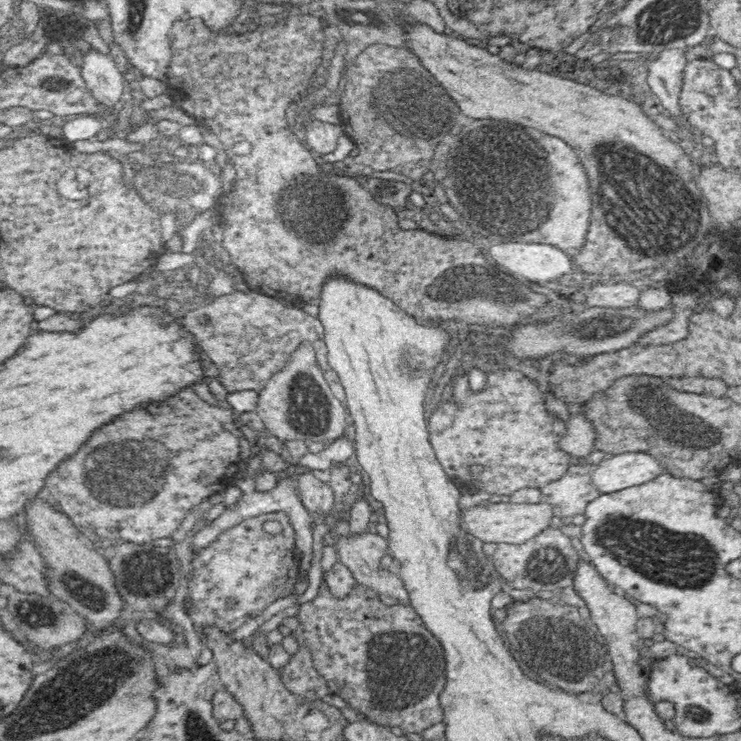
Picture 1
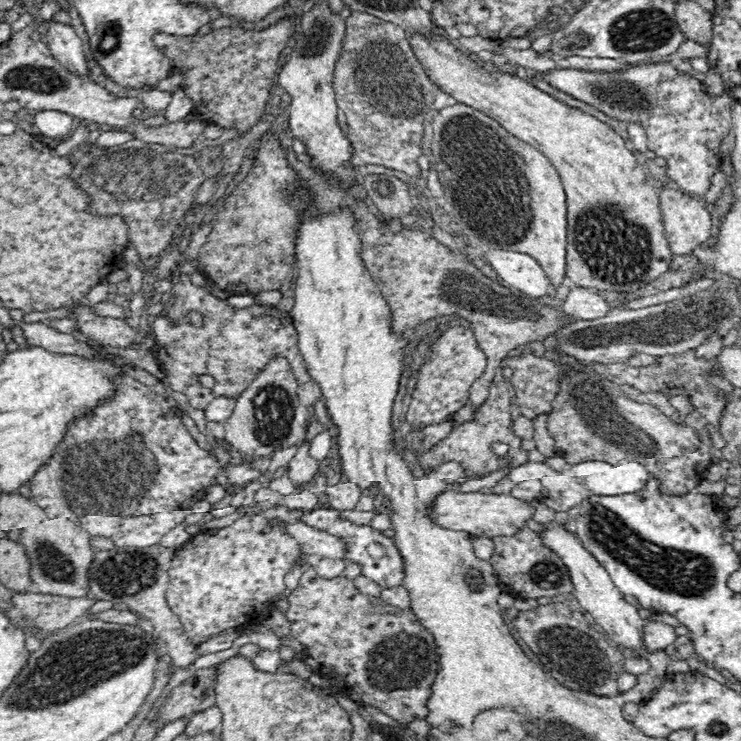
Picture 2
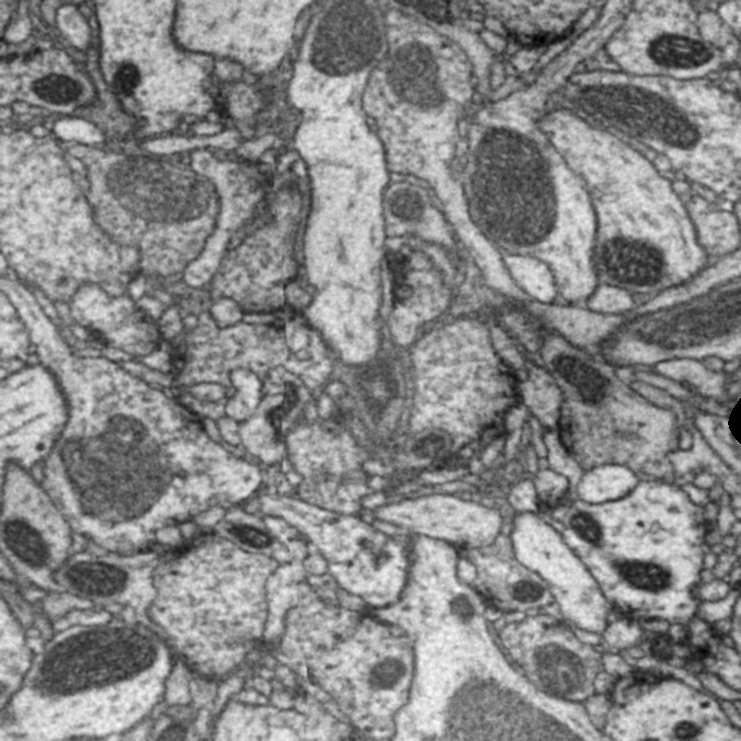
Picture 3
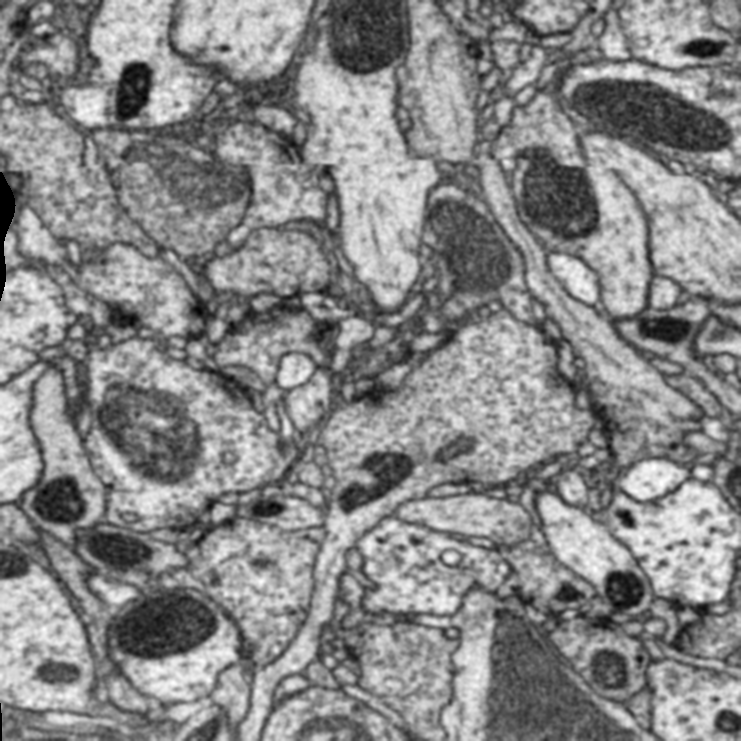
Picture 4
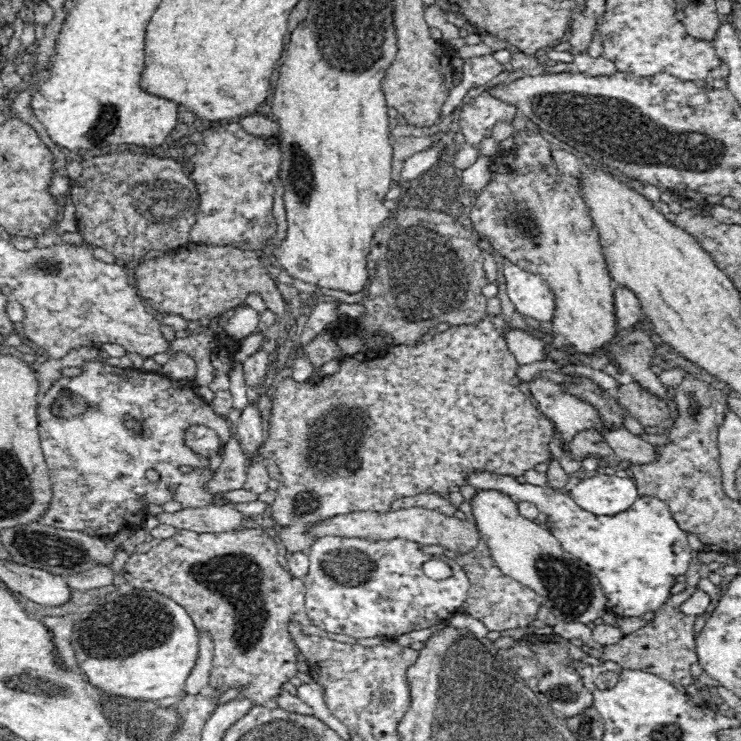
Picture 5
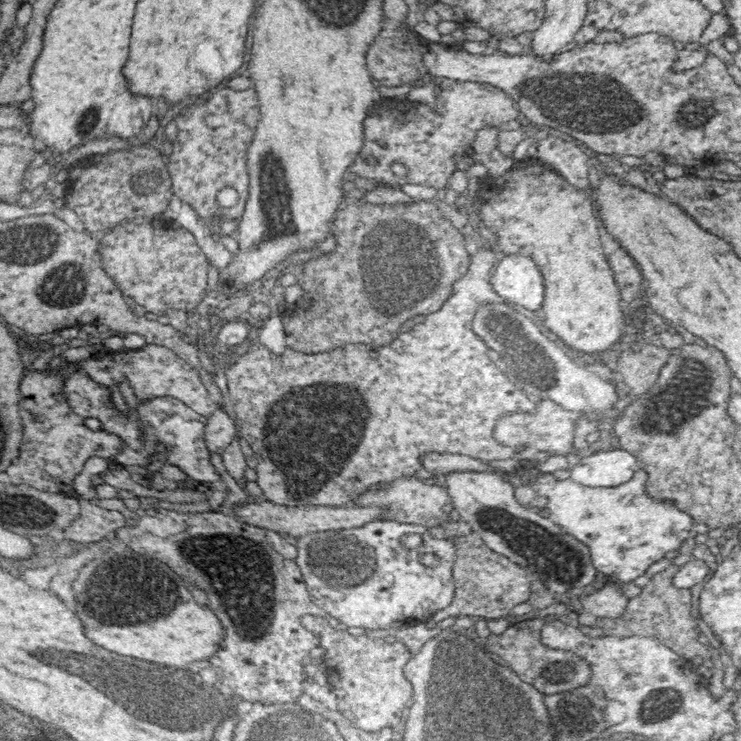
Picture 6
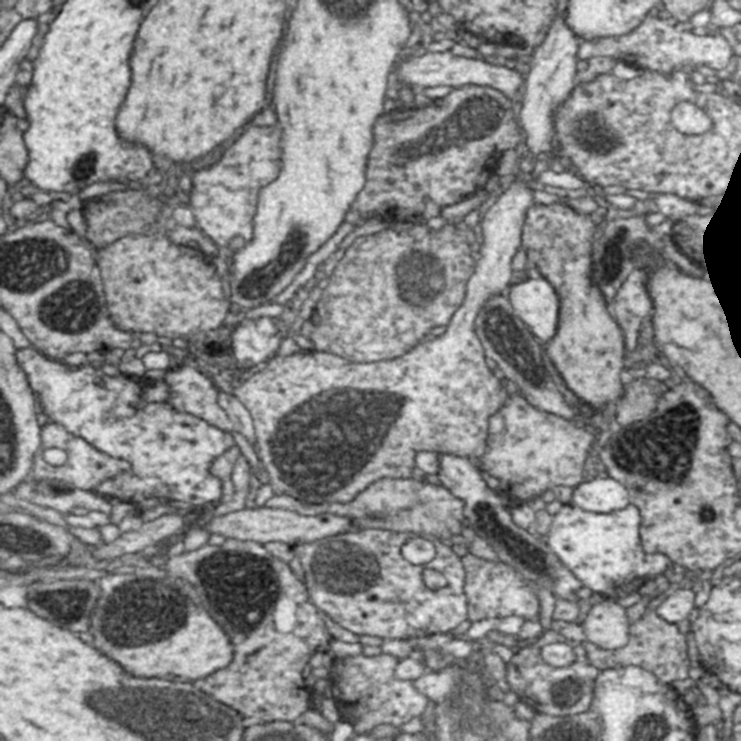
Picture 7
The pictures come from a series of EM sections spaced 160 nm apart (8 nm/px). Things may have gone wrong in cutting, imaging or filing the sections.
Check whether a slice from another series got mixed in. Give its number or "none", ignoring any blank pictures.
none

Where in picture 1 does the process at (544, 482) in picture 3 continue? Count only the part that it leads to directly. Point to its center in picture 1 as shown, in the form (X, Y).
(571, 493)

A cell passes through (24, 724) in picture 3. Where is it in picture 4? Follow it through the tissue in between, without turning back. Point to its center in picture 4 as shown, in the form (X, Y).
(173, 645)

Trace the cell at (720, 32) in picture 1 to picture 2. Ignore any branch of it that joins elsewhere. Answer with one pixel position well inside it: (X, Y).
(697, 22)

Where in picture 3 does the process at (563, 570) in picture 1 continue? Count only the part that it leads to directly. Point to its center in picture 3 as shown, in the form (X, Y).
(506, 585)

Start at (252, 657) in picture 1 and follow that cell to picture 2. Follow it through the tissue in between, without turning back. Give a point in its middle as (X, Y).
(275, 723)

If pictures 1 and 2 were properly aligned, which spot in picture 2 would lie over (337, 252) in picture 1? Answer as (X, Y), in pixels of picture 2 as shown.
(328, 244)

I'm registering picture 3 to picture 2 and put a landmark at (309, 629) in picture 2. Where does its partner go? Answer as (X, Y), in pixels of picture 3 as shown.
(297, 657)

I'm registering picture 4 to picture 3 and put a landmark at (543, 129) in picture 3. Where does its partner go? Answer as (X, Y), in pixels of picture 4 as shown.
(561, 126)

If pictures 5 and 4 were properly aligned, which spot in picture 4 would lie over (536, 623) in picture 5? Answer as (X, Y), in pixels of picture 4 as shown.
(584, 609)

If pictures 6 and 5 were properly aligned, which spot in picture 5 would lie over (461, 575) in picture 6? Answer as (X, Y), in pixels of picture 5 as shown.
(471, 588)

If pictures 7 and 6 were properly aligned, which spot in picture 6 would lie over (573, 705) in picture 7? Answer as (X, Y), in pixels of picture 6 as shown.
(569, 681)

